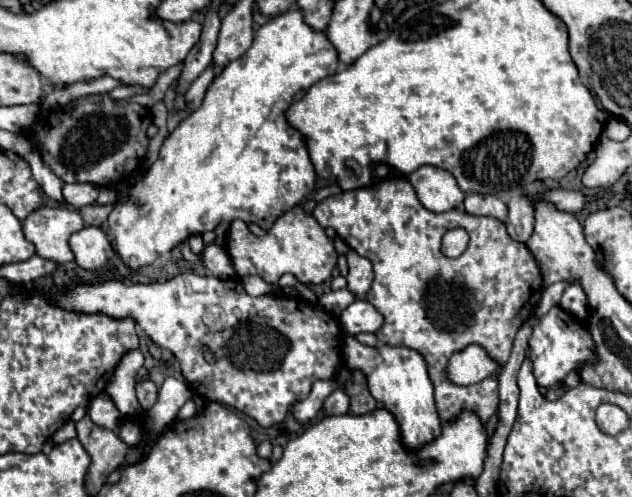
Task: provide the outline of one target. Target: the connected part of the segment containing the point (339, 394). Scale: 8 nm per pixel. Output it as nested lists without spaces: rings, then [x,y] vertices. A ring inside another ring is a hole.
[[[342,387],[332,391],[332,395],[324,401],[326,415],[344,415],[344,413],[348,413],[348,409],[350,409],[350,399]]]

